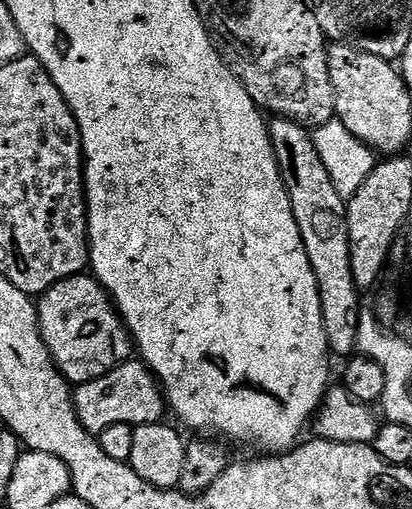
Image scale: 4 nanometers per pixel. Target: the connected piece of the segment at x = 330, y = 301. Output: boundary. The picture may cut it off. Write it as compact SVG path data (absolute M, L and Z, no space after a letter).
M284 117L270 122L271 142L285 187L289 191L289 203L313 267L317 275L317 287L321 295L321 315L325 327L328 350L342 359L356 352L358 315L361 308L361 291L353 283L353 267L349 255L349 231L347 230L347 201L337 195L333 179L317 155L317 147L311 138L312 130Z

